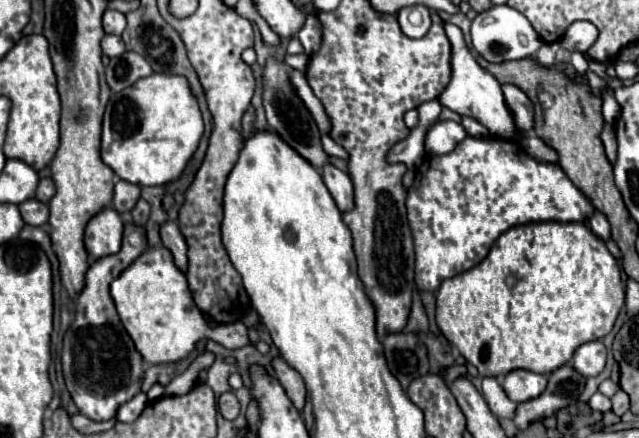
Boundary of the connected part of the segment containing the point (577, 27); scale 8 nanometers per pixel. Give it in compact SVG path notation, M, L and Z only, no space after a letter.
M573 22L567 28L567 32L563 34L561 46L567 48L569 52L585 54L593 46L593 42L597 40L597 34L599 34L599 30L597 30L595 24L591 24L591 22Z

